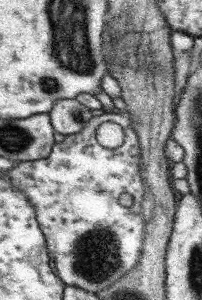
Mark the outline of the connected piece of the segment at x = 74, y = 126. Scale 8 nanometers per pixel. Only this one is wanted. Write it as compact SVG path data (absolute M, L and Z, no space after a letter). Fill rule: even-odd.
M76 98L57 99L48 115L54 131L70 136L84 129L86 122L92 119L92 110L82 105Z

